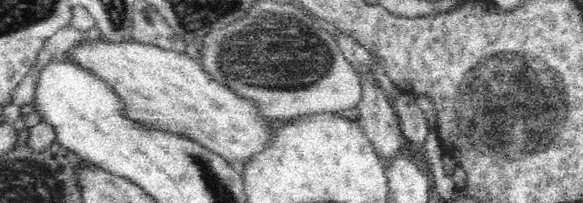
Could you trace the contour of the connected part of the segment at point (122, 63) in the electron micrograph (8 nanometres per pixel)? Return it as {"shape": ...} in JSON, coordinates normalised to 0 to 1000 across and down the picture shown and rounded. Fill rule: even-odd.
{"shape":[[[170,187],[165,207],[161,227],[161,217],[156,222],[158,202],[144,202],[134,232],[113,246],[113,266],[122,300],[151,340],[196,438],[196,453],[206,473],[206,493],[213,502],[216,581],[237,611],[247,611],[254,631],[309,655],[369,759],[379,764],[396,808],[405,793],[425,803],[439,754],[453,744],[456,714],[470,695],[473,631],[463,626],[467,581],[446,571],[443,522],[436,502],[408,473],[401,443],[360,379],[345,310],[329,291],[329,271],[316,271],[316,261],[292,241],[274,241],[266,222],[250,222],[230,192],[189,212]]]}

